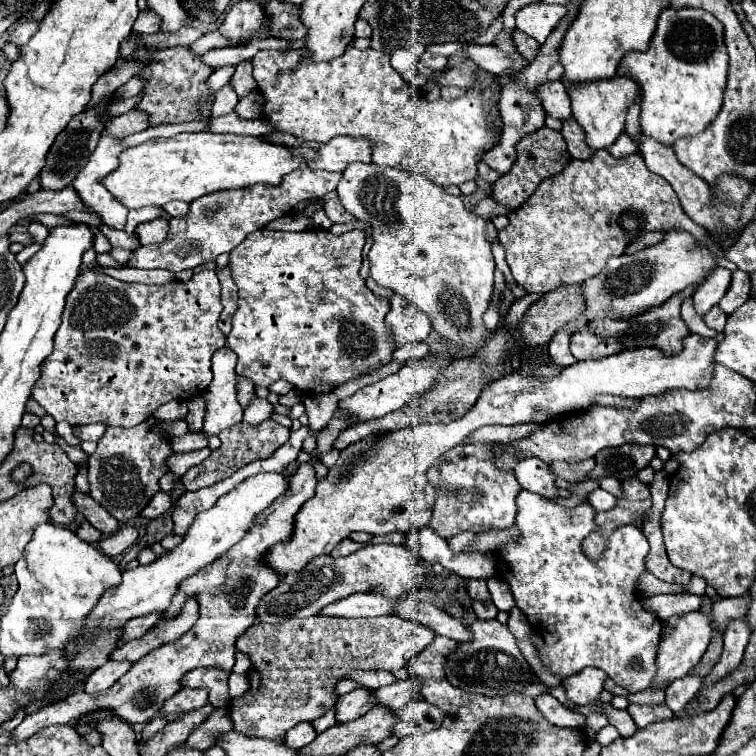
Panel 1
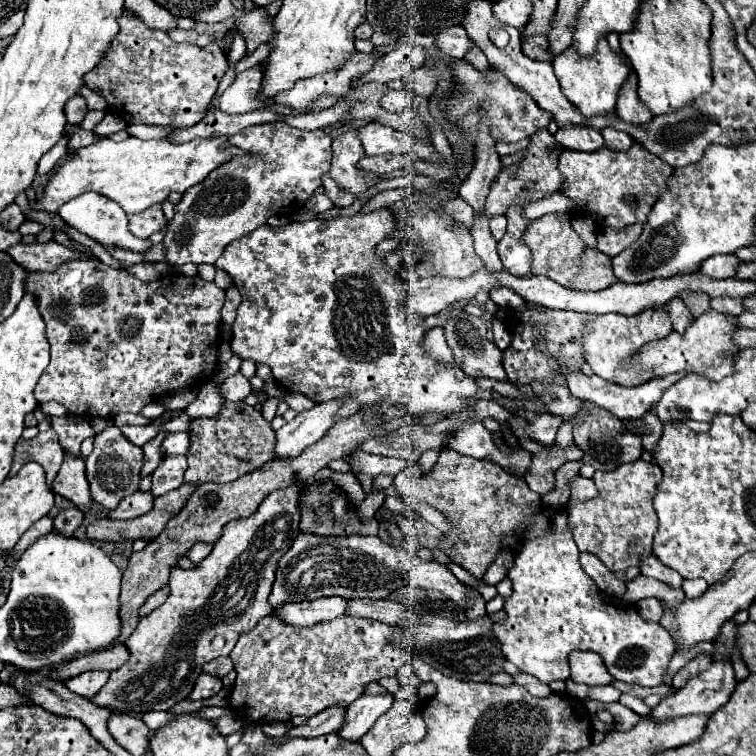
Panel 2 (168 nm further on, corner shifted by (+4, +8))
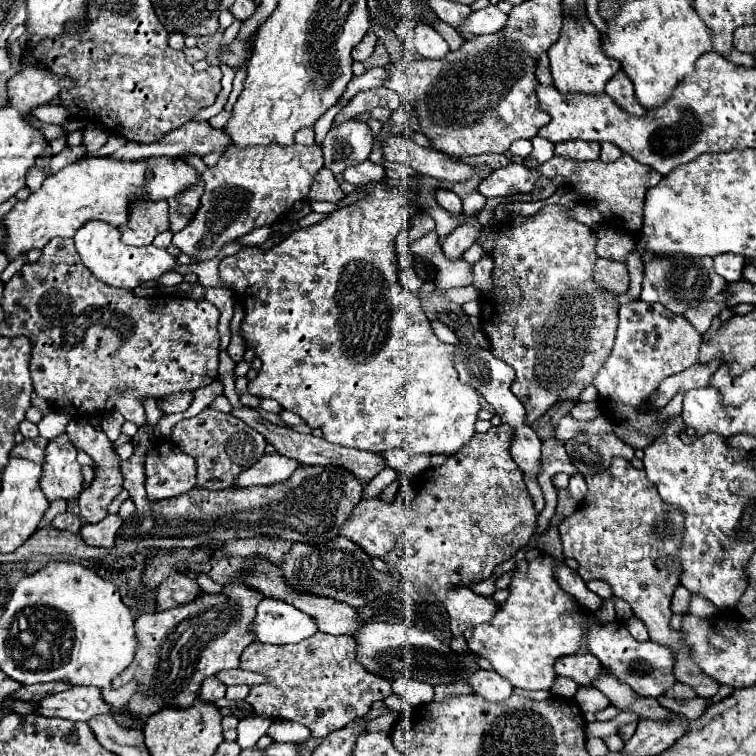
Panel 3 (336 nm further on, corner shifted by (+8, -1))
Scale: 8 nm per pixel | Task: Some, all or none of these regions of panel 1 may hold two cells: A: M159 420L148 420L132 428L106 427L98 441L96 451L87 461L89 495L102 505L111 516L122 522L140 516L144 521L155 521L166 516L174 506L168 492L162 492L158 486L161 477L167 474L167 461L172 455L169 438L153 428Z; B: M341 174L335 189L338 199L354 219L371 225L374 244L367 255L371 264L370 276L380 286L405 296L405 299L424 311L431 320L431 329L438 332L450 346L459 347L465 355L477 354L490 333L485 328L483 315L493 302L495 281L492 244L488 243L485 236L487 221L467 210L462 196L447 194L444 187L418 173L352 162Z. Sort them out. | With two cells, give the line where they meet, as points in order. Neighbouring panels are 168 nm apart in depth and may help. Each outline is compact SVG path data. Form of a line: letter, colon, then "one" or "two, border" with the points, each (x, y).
A: two, border (160, 491), (147, 502), (140, 510), (139, 515)
B: one

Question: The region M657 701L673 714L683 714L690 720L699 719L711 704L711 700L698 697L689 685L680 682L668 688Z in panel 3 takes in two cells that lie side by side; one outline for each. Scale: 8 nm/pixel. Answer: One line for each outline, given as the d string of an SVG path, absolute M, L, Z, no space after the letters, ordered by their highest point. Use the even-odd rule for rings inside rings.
M677 682L673 687L668 688L663 695L675 699L676 701L691 700L697 697L696 692L694 692L689 685L685 683Z
M661 695L661 697L657 698L657 701L662 707L673 711L673 714L683 714L684 717L690 720L699 719L711 704L711 700L708 700L708 698L700 698L698 696L691 700L676 701L670 697Z

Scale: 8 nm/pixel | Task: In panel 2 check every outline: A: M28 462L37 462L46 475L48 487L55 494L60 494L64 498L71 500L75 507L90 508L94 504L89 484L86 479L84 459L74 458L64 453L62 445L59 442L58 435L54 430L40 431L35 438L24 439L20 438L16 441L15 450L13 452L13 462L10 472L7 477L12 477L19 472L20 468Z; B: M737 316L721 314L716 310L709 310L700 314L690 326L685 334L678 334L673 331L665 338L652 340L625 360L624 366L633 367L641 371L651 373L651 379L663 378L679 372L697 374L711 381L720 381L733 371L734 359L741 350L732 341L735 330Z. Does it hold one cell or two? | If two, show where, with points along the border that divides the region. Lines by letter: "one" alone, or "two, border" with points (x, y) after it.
A: two, border (65, 454), (63, 462), (53, 478), (51, 487)
B: one

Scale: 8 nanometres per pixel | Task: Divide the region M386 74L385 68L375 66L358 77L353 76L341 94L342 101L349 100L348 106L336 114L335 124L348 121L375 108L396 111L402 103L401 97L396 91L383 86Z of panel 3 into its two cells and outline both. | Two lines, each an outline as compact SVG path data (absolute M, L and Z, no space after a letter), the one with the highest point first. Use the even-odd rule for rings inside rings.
M375 66L358 77L353 76L347 88L345 88L344 93L341 94L341 100L351 100L358 93L383 86L383 80L386 79L386 74L387 70L385 68Z
M378 86L375 89L358 93L355 97L352 97L348 106L336 114L334 122L339 124L348 121L360 115L360 113L366 113L375 108L385 108L389 112L393 112L400 107L401 103L401 97L396 91L387 89L384 86Z

